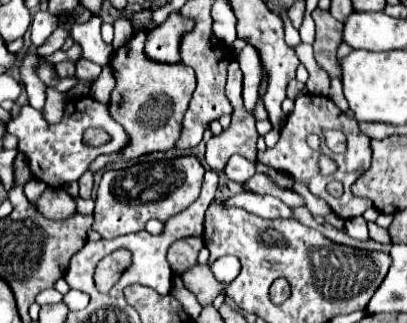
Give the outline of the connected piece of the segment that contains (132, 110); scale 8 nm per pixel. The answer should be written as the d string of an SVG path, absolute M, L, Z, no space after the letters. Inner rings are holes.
M137 33L129 39L127 45L117 49L111 59L111 69L117 79L117 87L111 93L109 111L117 123L129 131L133 137L133 145L129 143L127 151L100 155L91 163L91 171L97 173L107 163L119 159L135 159L141 155L149 155L155 151L169 151L173 149L175 141L181 135L181 119L187 111L187 105L195 91L195 71L183 63L177 65L163 65L163 63L149 63L143 53L145 47L145 33Z

